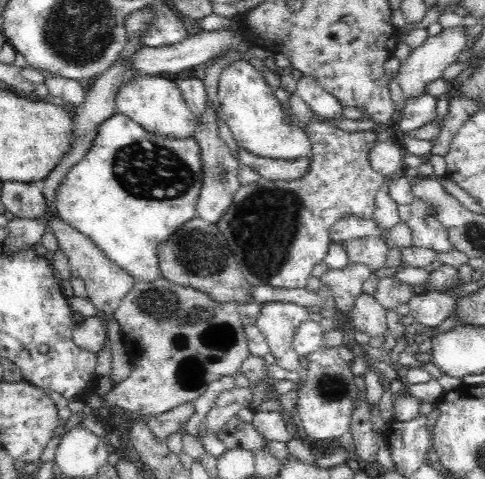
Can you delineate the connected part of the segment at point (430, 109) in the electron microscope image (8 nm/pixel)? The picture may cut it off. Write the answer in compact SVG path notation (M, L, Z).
M424 93L405 100L395 132L410 132L434 120L438 97Z

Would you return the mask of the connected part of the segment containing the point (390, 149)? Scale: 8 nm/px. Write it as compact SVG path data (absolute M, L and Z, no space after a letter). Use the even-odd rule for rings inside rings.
M374 142L369 161L375 172L384 177L396 176L405 171L404 155L406 150L398 142Z

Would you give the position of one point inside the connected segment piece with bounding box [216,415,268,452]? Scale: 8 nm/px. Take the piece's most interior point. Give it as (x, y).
(235, 433)

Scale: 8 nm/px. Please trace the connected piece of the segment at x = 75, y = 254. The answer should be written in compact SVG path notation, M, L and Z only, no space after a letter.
M55 213L49 216L48 231L54 233L54 236L58 239L59 249L68 258L72 278L81 278L86 282L86 288L88 288L87 298L92 300L94 308L98 308L100 312L106 312L106 314L116 312L116 308L120 308L119 304L122 303L127 292L135 286L135 278L112 263L112 260L106 258L96 247L96 244L92 243L92 240L58 219Z

